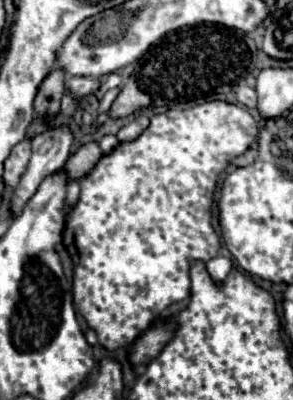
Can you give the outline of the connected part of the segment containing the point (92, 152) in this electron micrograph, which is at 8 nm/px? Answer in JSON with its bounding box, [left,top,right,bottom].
[59,144,103,180]

